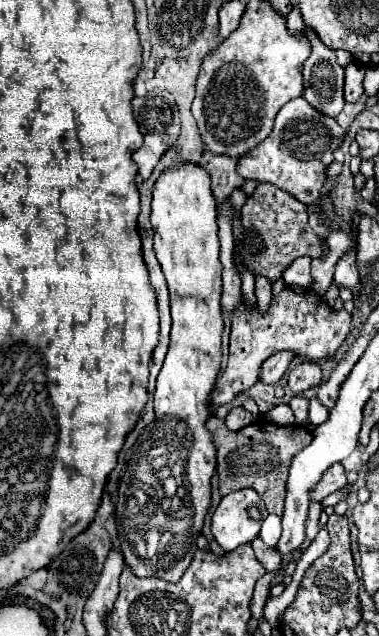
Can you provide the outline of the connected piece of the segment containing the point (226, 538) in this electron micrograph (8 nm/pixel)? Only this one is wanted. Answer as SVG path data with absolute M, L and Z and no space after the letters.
M253 489L225 495L211 519L211 531L217 543L229 553L239 545L251 543L267 517L265 503Z

